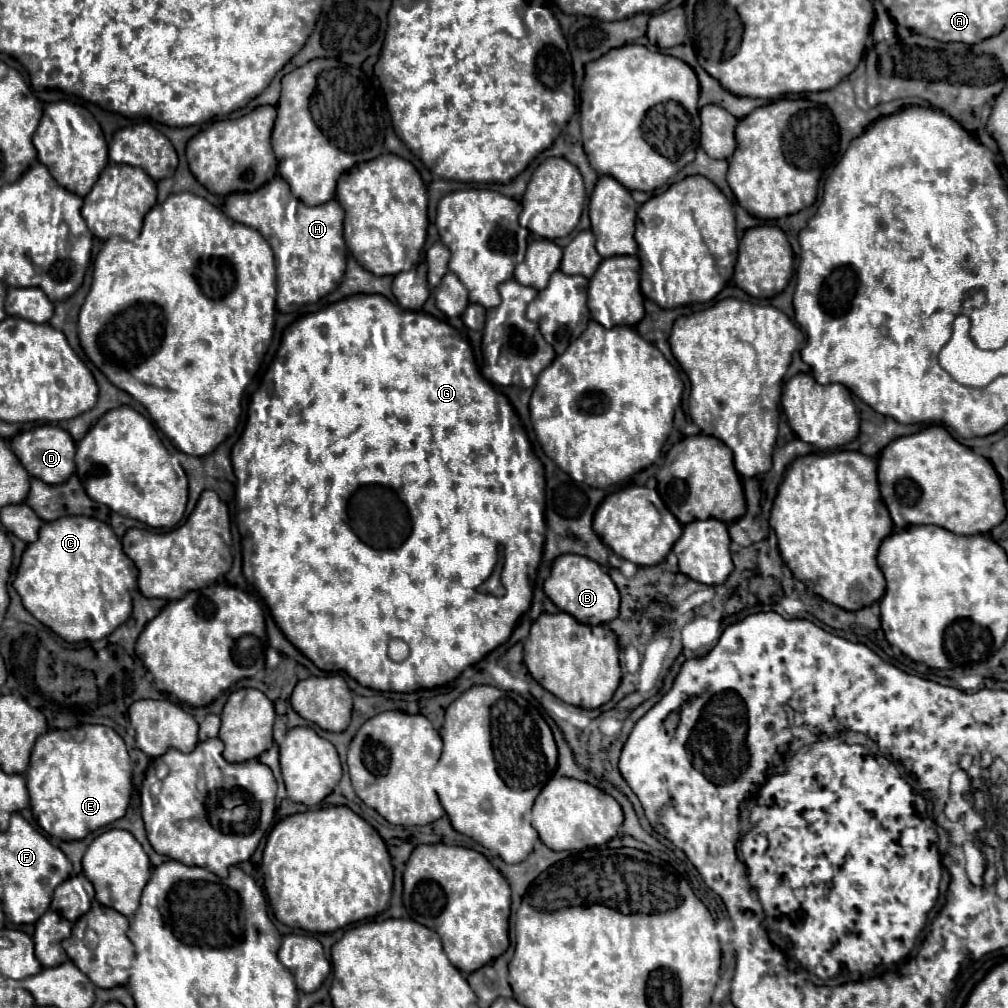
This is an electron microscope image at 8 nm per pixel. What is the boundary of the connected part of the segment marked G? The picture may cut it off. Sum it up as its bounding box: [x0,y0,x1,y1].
[231,295,545,693]

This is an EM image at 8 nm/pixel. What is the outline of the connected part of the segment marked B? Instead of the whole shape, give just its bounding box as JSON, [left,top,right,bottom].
[543,555,619,625]

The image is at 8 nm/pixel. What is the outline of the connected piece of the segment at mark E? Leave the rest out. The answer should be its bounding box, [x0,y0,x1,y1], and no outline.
[25,724,131,841]

